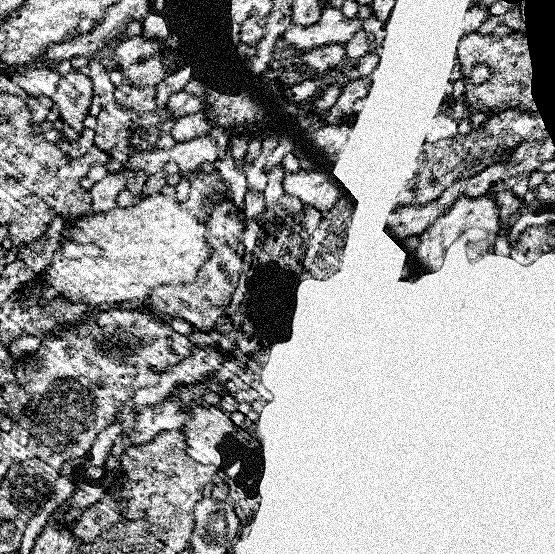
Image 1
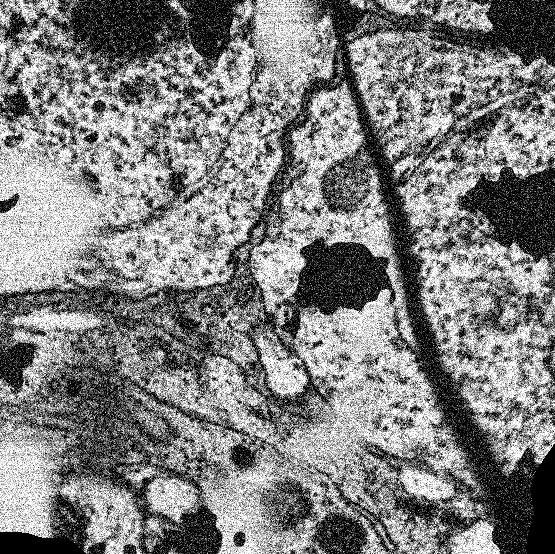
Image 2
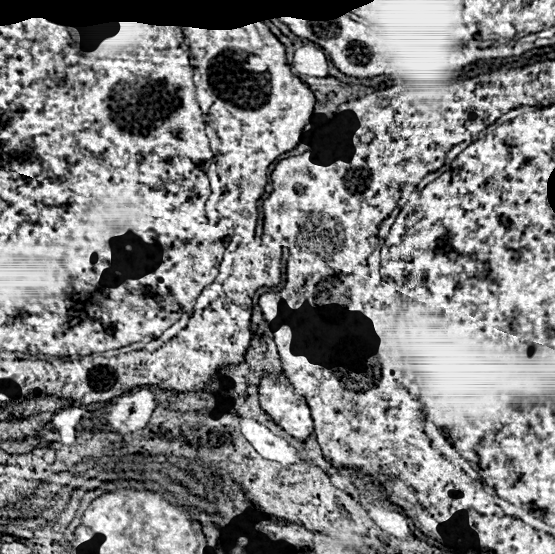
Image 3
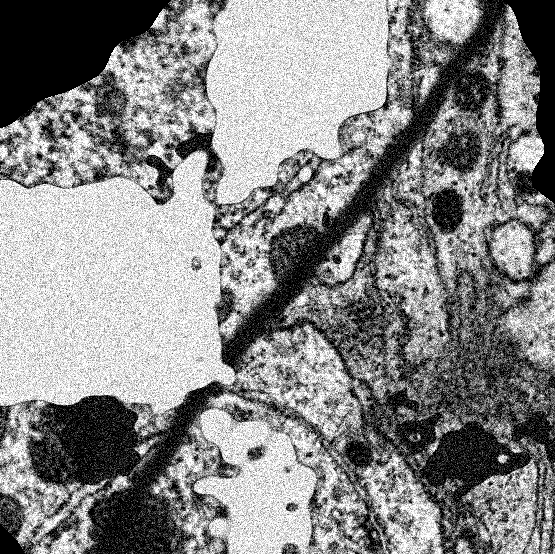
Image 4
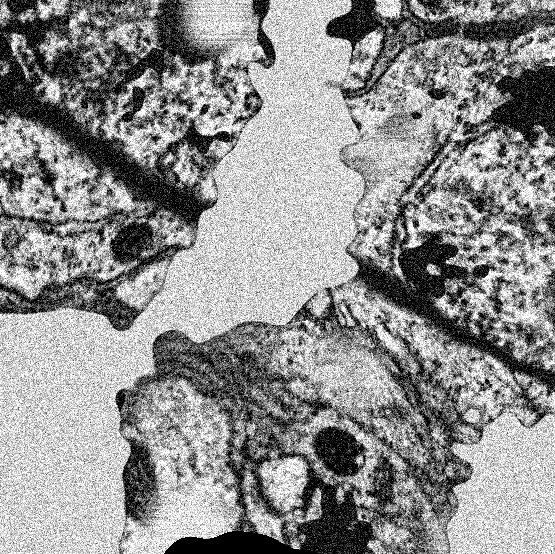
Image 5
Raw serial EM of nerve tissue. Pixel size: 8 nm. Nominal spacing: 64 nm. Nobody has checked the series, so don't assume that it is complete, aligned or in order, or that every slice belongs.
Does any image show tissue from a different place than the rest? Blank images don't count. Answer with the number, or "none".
1

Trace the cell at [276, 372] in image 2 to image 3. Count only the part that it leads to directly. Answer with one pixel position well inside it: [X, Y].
[277, 395]

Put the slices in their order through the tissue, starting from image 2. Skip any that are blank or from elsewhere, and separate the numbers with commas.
2, 4, 5, 3

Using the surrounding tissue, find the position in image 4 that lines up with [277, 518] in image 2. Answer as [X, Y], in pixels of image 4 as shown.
[482, 148]

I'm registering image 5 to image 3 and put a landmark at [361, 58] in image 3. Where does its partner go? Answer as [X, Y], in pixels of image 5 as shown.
[431, 1]

